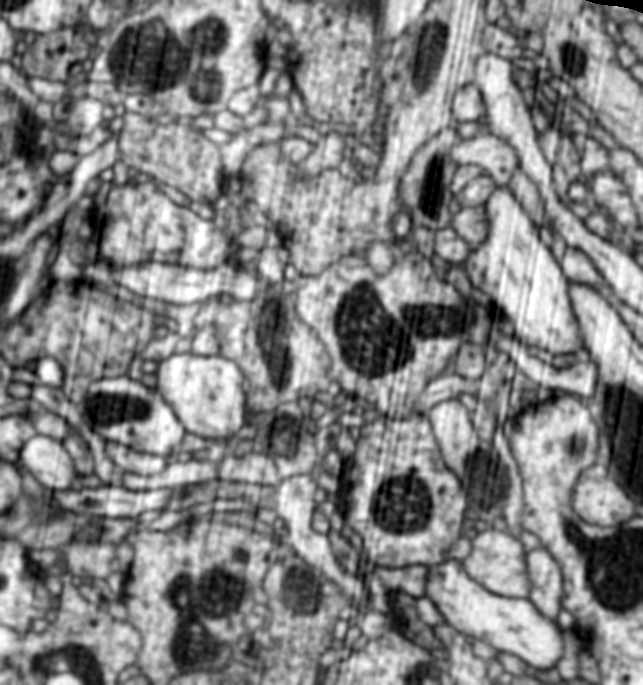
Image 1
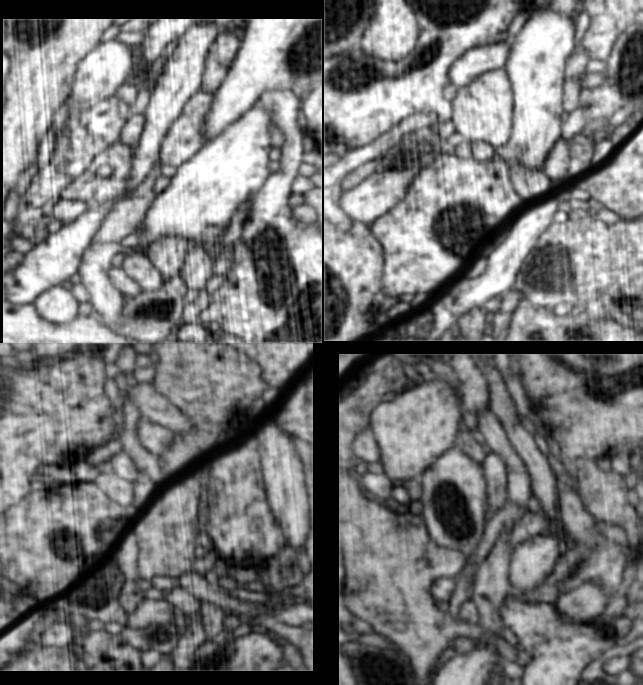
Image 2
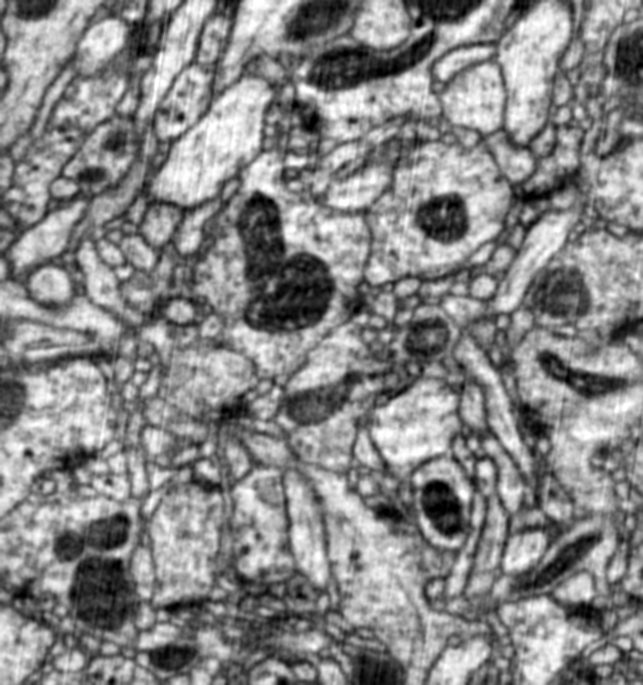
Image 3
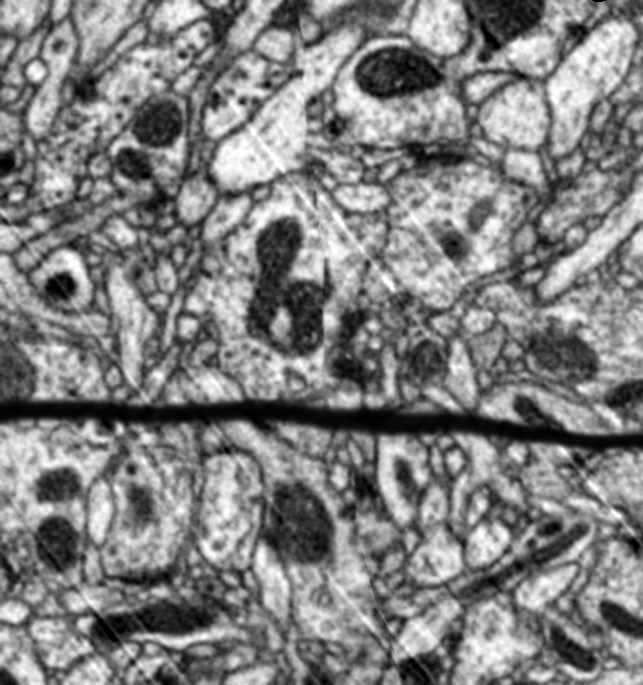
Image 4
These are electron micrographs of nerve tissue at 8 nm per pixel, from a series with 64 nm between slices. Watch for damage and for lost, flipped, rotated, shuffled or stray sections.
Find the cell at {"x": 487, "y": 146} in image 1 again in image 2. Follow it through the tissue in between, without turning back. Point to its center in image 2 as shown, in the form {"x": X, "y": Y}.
{"x": 95, "y": 275}

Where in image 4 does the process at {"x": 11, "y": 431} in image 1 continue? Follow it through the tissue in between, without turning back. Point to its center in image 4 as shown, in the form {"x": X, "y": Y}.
{"x": 496, "y": 637}

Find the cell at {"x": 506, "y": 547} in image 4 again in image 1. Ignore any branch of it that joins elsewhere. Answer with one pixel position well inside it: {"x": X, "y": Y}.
{"x": 45, "y": 458}

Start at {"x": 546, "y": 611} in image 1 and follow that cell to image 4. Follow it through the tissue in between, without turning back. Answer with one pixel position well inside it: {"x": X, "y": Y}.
{"x": 480, "y": 88}

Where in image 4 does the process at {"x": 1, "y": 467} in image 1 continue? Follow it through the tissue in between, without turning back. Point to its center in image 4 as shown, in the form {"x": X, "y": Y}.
{"x": 537, "y": 592}

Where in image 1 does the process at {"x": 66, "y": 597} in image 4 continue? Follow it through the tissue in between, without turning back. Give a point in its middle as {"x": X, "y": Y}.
{"x": 85, "y": 116}

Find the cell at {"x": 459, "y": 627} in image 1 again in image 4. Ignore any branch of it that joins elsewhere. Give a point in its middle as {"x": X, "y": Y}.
{"x": 600, "y": 64}

